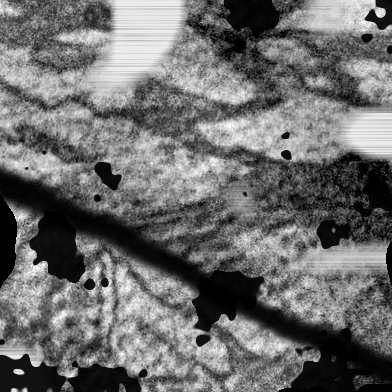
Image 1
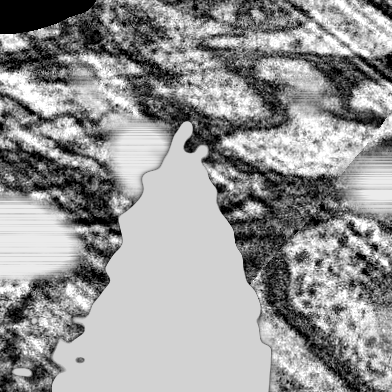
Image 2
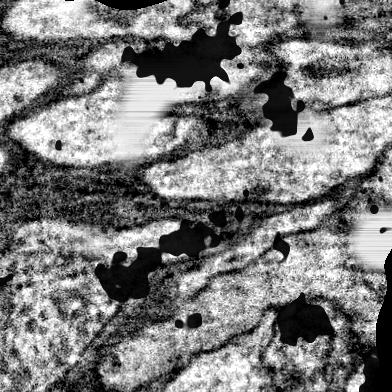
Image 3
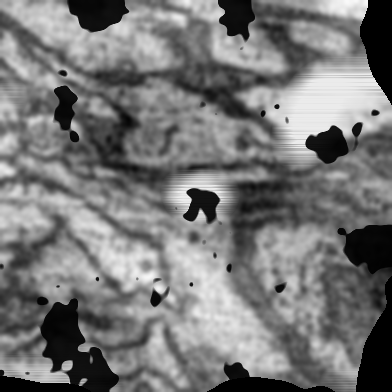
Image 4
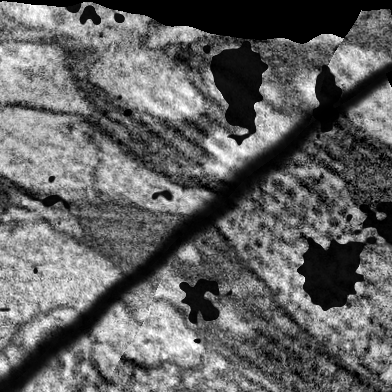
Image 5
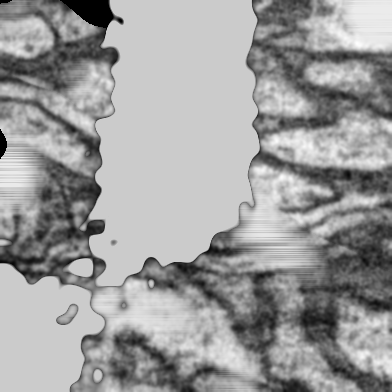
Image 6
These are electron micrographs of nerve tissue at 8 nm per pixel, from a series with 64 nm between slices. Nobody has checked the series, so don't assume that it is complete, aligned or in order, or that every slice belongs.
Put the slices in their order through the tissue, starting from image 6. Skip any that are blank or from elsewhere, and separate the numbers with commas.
6, 4, 2, 1, 3, 5

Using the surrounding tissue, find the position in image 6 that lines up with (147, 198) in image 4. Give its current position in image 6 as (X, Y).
(199, 266)

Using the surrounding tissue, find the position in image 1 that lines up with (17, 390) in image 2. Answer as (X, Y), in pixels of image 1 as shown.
(41, 337)

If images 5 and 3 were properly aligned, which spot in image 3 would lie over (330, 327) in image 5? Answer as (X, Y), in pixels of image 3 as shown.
(36, 370)

